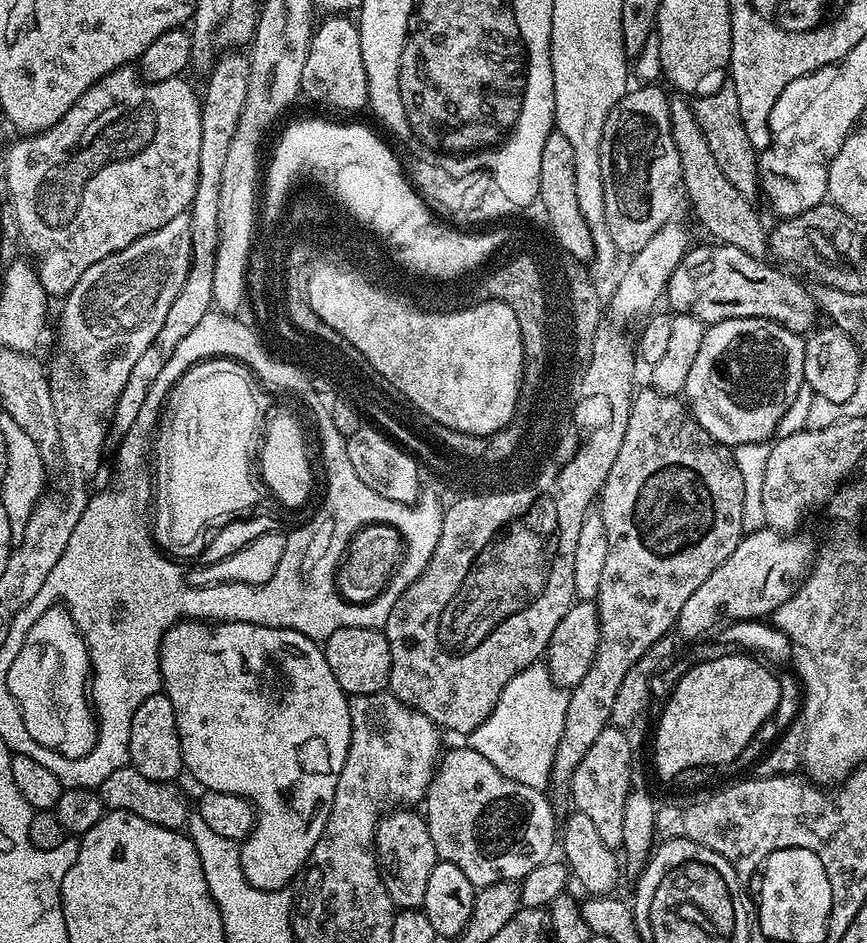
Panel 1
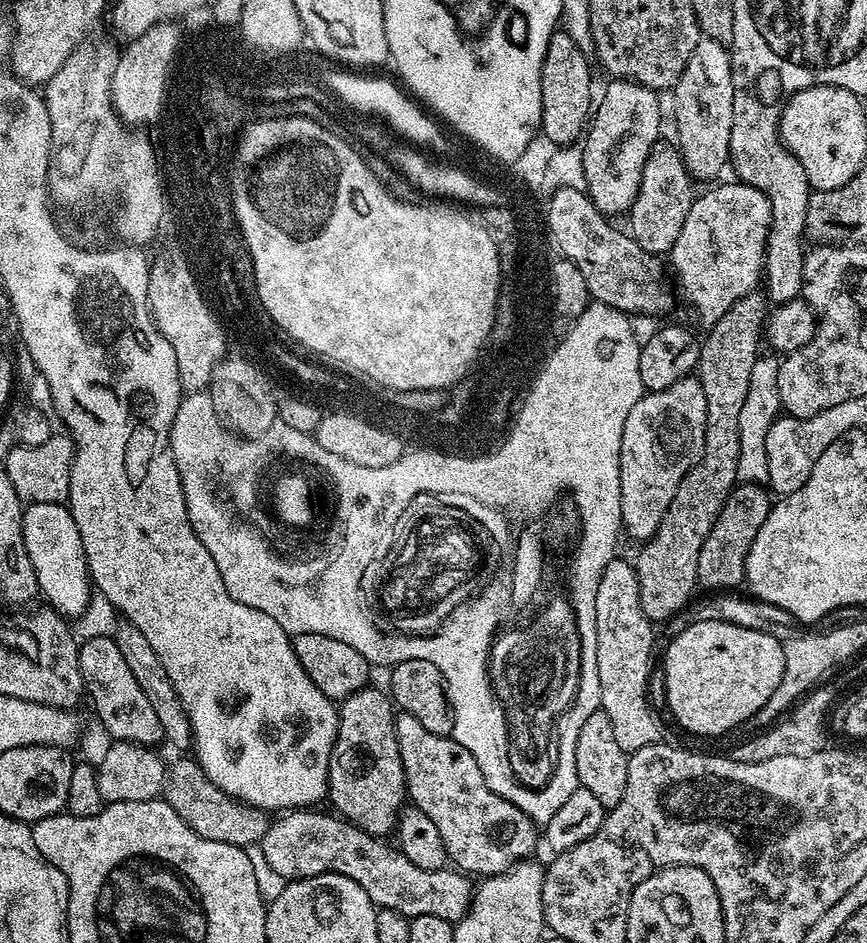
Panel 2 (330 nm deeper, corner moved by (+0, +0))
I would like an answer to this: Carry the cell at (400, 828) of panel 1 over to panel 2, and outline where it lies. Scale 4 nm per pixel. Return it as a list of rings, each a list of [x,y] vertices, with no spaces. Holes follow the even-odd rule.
[[[365,686],[360,688],[354,694],[350,694],[345,700],[339,701],[338,704],[338,730],[336,731],[336,741],[332,747],[330,754],[330,762],[328,763],[328,794],[327,799],[332,800],[332,804],[337,813],[343,819],[347,820],[349,824],[354,825],[355,828],[361,828],[363,832],[368,832],[370,835],[377,838],[384,838],[395,829],[396,822],[400,818],[400,809],[406,804],[406,789],[404,787],[404,767],[402,766],[402,758],[398,750],[398,734],[396,733],[396,717],[397,713],[394,711],[394,701],[387,691],[384,692],[380,688],[372,688],[373,686]]]

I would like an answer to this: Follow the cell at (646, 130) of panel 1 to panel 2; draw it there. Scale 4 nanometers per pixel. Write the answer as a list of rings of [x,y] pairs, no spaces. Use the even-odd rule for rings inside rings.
[[[658,142],[650,150],[642,166],[642,182],[638,186],[638,194],[630,209],[630,235],[638,242],[638,246],[642,246],[642,250],[653,254],[671,253],[694,199],[694,181],[688,175],[684,159],[680,157],[679,147],[675,143],[664,143]]]

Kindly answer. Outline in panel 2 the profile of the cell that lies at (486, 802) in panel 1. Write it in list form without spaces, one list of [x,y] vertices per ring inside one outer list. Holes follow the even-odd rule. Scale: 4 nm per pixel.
[[[400,712],[396,717],[396,733],[407,799],[425,812],[434,821],[434,826],[438,826],[438,834],[442,834],[442,842],[446,842],[448,859],[459,871],[476,878],[497,876],[499,872],[505,872],[533,855],[536,840],[538,844],[538,825],[522,810],[518,810],[514,802],[506,802],[506,798],[494,794],[494,790],[486,786],[486,778],[482,770],[478,770],[478,762],[474,762],[474,754],[470,754],[470,750],[458,746],[451,736],[430,734],[430,730],[424,729],[418,718],[405,712]]]

